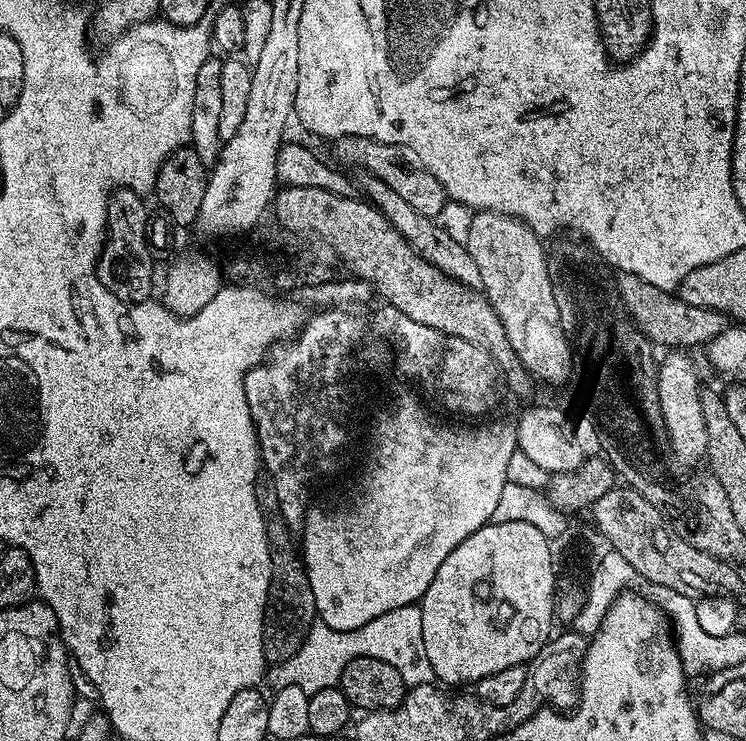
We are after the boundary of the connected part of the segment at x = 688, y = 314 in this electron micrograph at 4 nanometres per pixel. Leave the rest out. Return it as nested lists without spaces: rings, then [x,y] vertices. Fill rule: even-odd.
[[[620,272],[615,277],[615,282],[620,301],[624,303],[624,311],[639,326],[642,334],[661,349],[664,347],[664,350],[692,350],[695,344],[706,346],[730,326],[729,317],[718,310],[690,306],[690,303],[680,300],[676,294],[658,286],[650,286],[650,282],[629,272]]]

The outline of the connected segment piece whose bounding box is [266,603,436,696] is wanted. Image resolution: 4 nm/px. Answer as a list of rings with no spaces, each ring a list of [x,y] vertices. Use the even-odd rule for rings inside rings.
[[[419,603],[378,614],[374,622],[366,622],[366,626],[358,626],[358,630],[349,632],[334,630],[319,622],[313,624],[310,634],[306,634],[294,658],[286,658],[286,662],[269,667],[266,680],[267,683],[272,683],[273,689],[298,686],[307,696],[313,696],[318,694],[318,690],[337,687],[342,670],[346,670],[346,666],[354,658],[363,656],[390,662],[390,666],[394,666],[398,674],[402,674],[405,685],[433,683],[436,675],[434,666],[430,666],[430,658],[426,658],[426,645],[422,642],[422,610]]]

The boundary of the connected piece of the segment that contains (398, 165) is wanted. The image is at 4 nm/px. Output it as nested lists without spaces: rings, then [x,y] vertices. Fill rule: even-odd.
[[[342,136],[335,141],[335,144],[337,154],[346,163],[361,168],[361,173],[386,182],[386,186],[390,186],[390,190],[394,190],[394,194],[399,194],[409,206],[414,206],[414,210],[418,210],[418,214],[426,214],[433,218],[439,217],[441,215],[439,212],[443,210],[444,204],[449,203],[442,182],[438,182],[438,178],[434,178],[434,174],[430,174],[430,170],[426,170],[426,166],[422,166],[422,158],[418,158],[418,154],[414,154],[414,150],[410,150],[406,146],[378,142],[361,136]]]

